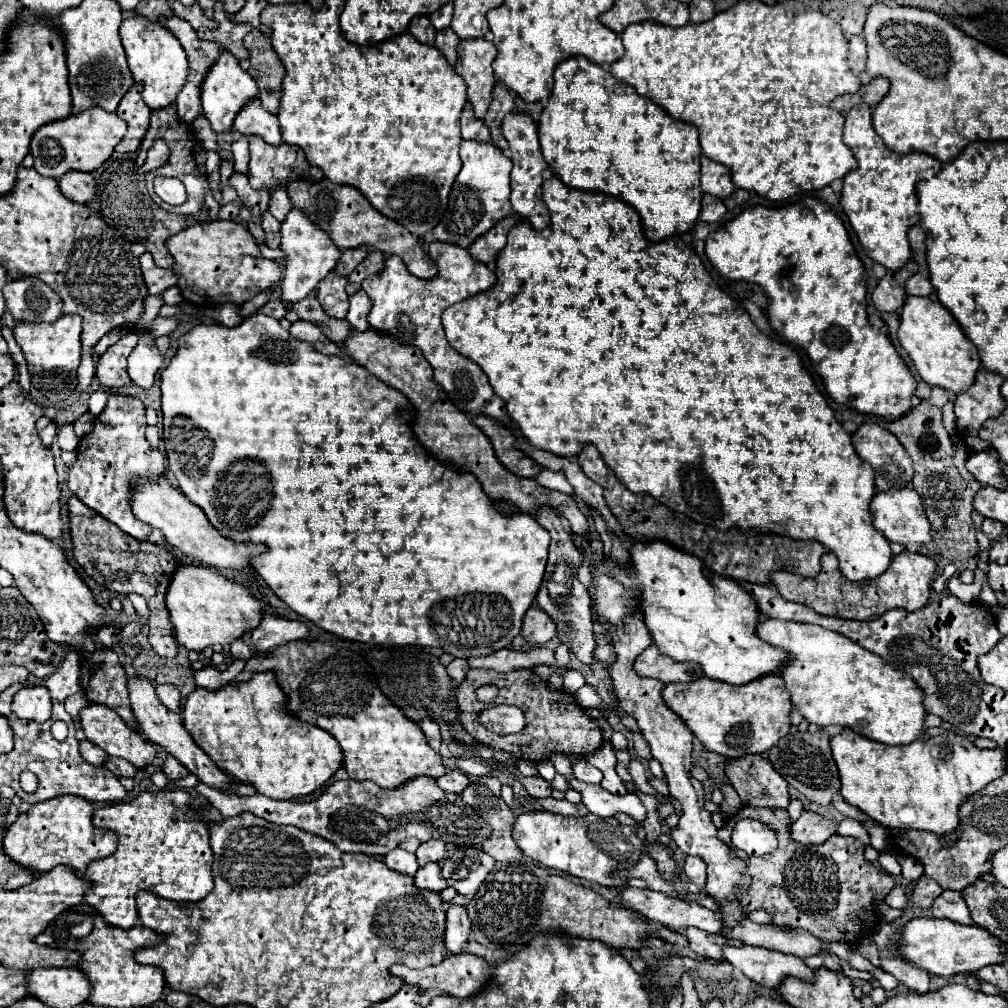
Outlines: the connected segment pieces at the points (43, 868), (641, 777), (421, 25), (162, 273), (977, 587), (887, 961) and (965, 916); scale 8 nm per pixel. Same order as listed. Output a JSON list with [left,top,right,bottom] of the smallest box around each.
[[3,794,117,872],[629,760,674,804],[409,18,435,44],[139,252,177,294],[947,566,985,600],[879,954,929,992],[933,890,975,924]]

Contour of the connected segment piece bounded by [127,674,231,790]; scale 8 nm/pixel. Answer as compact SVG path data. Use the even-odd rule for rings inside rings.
M133 674L129 680L127 680L127 688L129 688L129 698L131 698L131 708L133 708L133 714L139 722L139 728L141 732L153 742L153 744L159 744L163 746L171 756L175 756L185 768L189 768L189 772L193 772L195 776L199 776L199 780L211 788L217 788L217 790L225 790L225 786L231 782L229 776L225 776L215 764L211 764L211 758L195 744L195 740L191 740L191 734L183 728L183 720L179 714L173 714L169 712L157 698L155 694L155 684L147 678L147 676L141 676L141 674Z

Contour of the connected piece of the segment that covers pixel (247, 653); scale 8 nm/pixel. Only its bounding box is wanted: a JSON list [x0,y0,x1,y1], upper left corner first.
[231,638,253,660]

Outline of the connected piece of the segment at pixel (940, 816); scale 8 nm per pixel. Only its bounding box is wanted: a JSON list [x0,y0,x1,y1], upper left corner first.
[831,728,1007,834]

